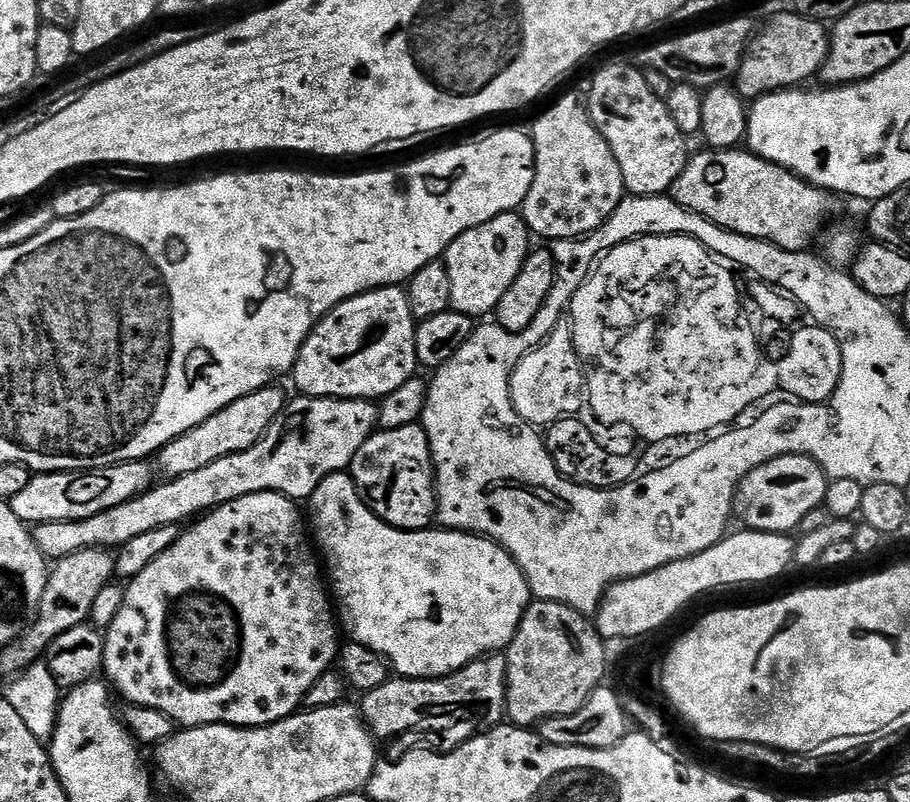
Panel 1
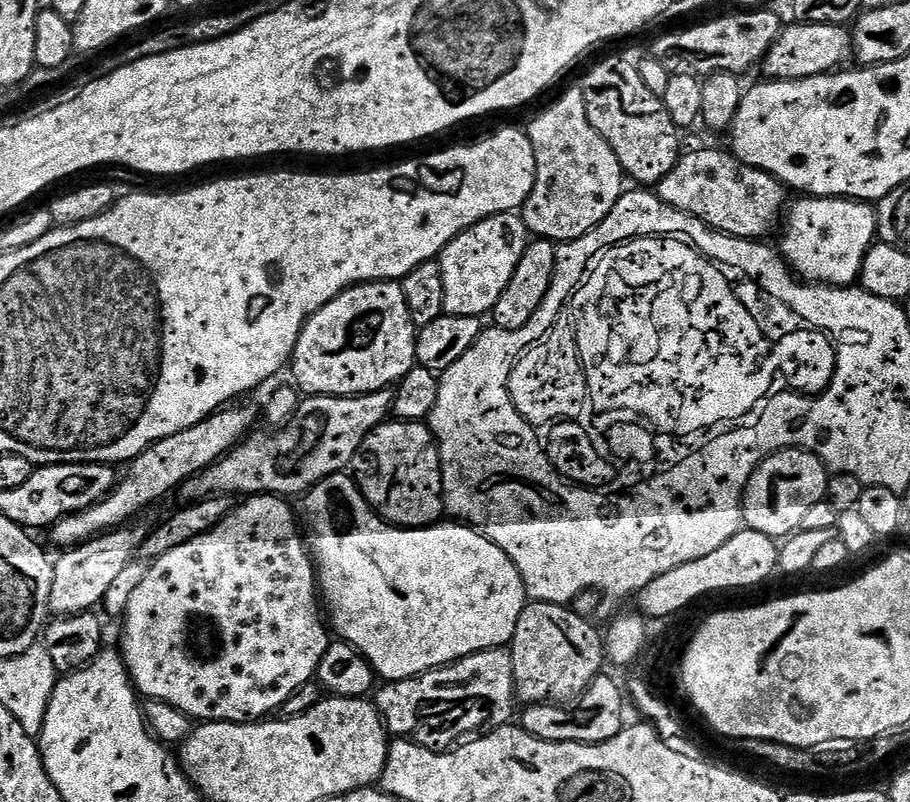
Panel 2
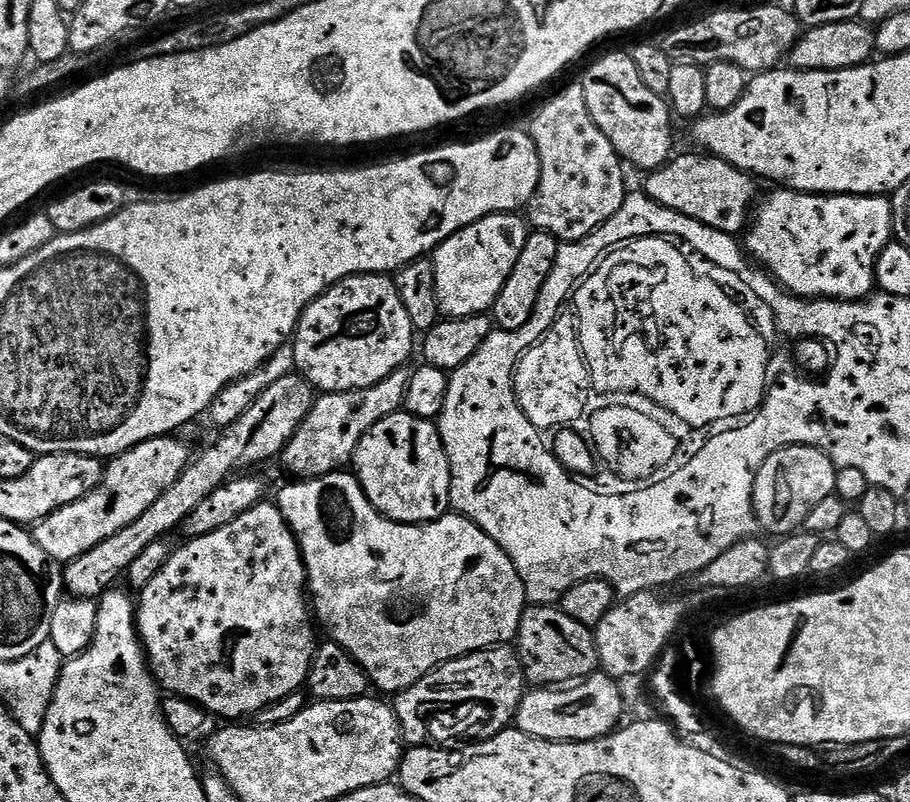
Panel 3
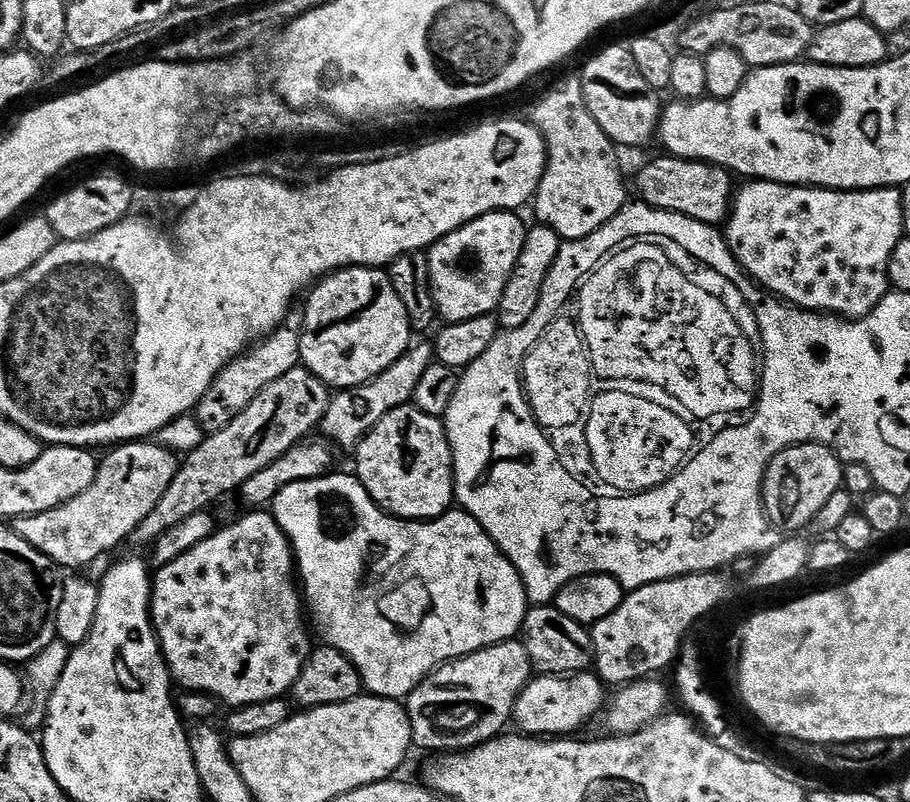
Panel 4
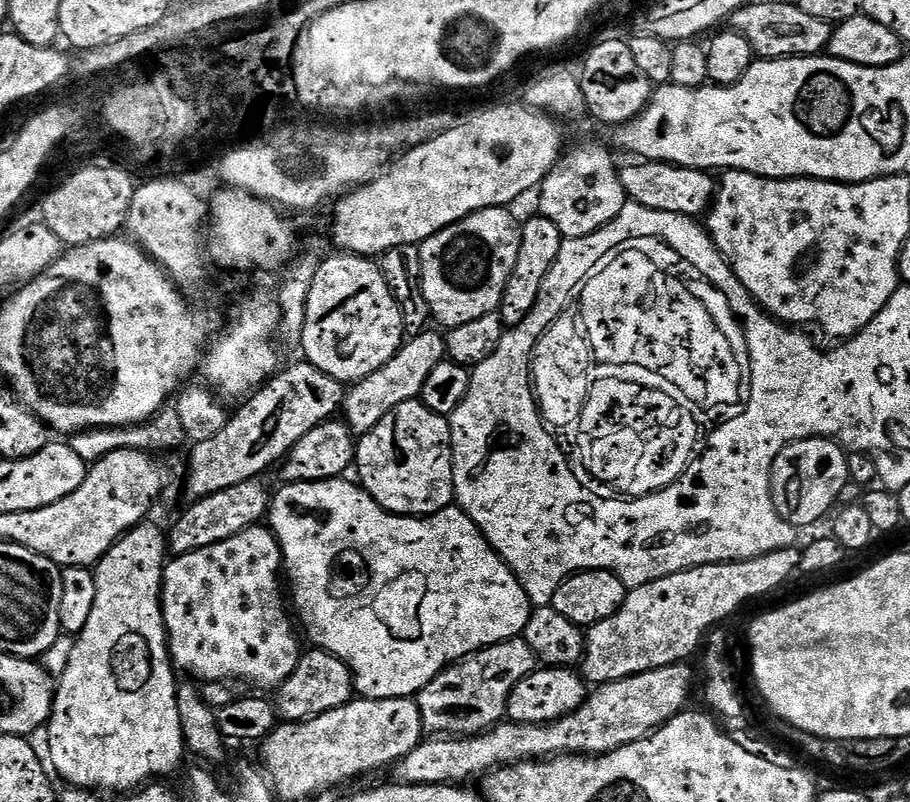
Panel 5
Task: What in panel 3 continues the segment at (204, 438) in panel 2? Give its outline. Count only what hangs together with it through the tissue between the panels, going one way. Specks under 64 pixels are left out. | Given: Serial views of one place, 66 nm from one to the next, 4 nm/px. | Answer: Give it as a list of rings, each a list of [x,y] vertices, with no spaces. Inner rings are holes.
[[[175,435],[159,436],[142,442],[130,451],[115,457],[104,469],[104,480],[98,487],[78,502],[62,506],[31,529],[32,537],[57,562],[67,562],[94,550],[98,542],[114,538],[126,526],[138,522],[174,482],[188,469],[194,452],[191,452]]]

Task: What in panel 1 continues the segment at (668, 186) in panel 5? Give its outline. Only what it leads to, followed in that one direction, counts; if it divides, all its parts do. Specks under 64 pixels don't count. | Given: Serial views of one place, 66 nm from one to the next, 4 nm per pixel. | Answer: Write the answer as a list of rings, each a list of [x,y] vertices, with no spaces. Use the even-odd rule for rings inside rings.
[[[703,151],[697,156],[696,153],[689,155],[688,164],[682,174],[678,174],[670,195],[678,206],[714,222],[720,228],[768,240],[782,250],[802,252],[813,247],[812,239],[821,235],[822,229],[829,223],[828,216],[836,212],[837,193],[814,186],[753,152]]]

